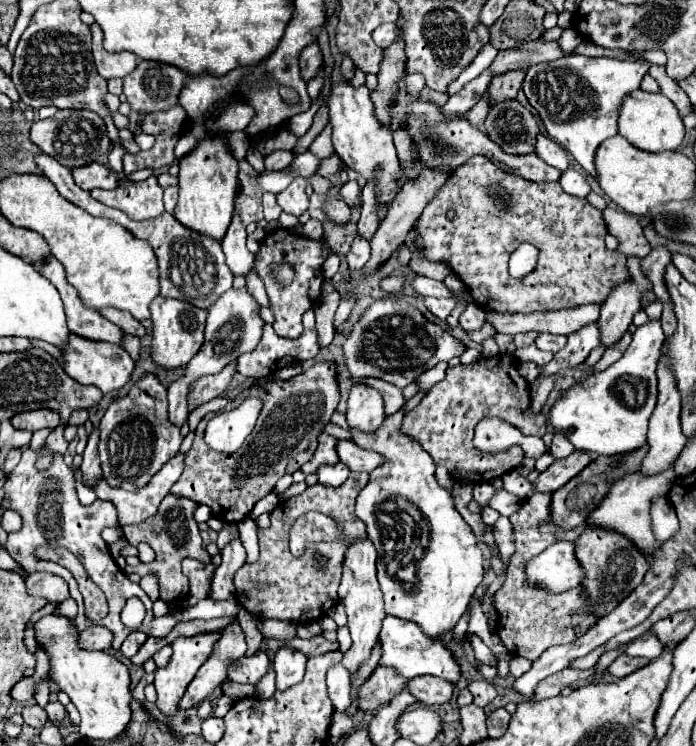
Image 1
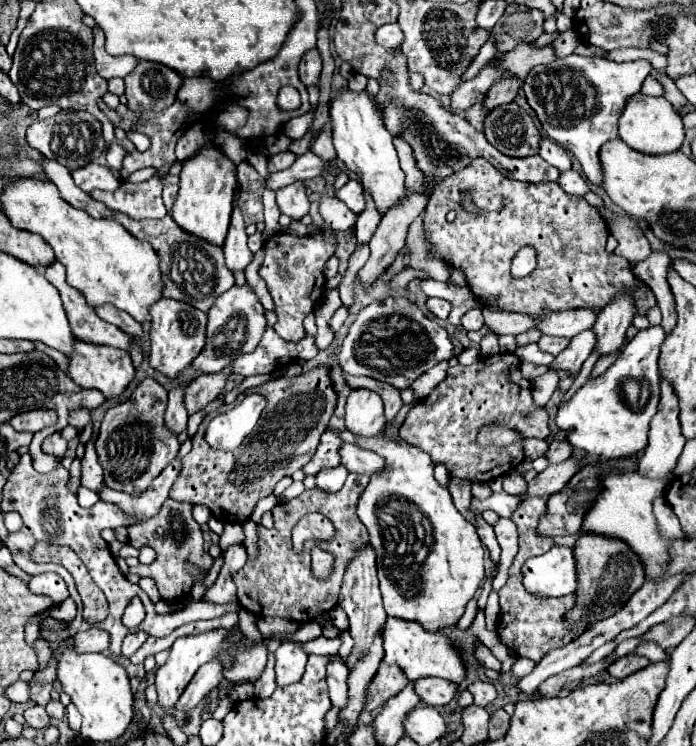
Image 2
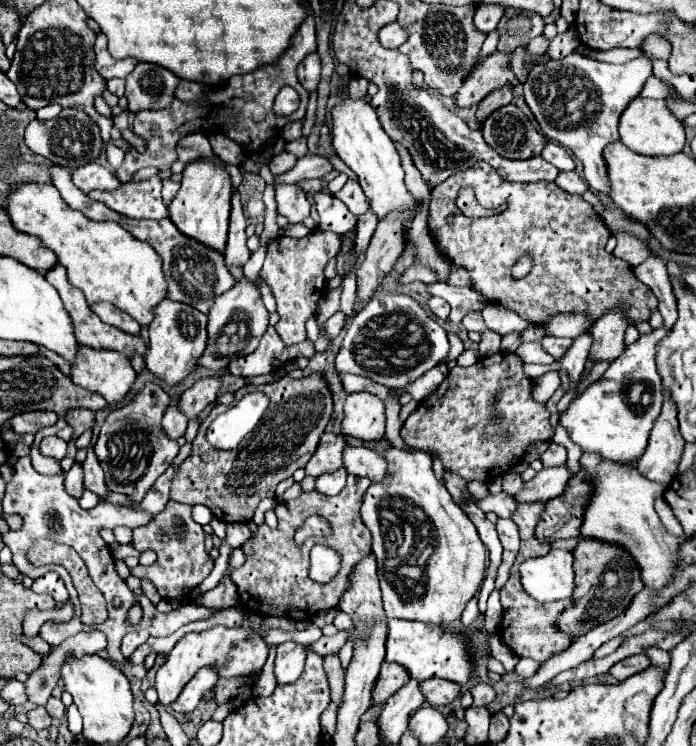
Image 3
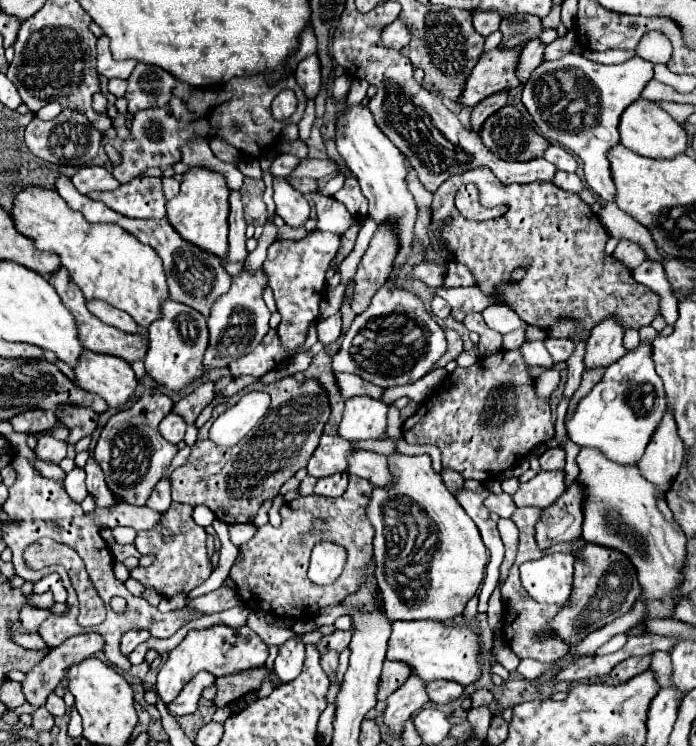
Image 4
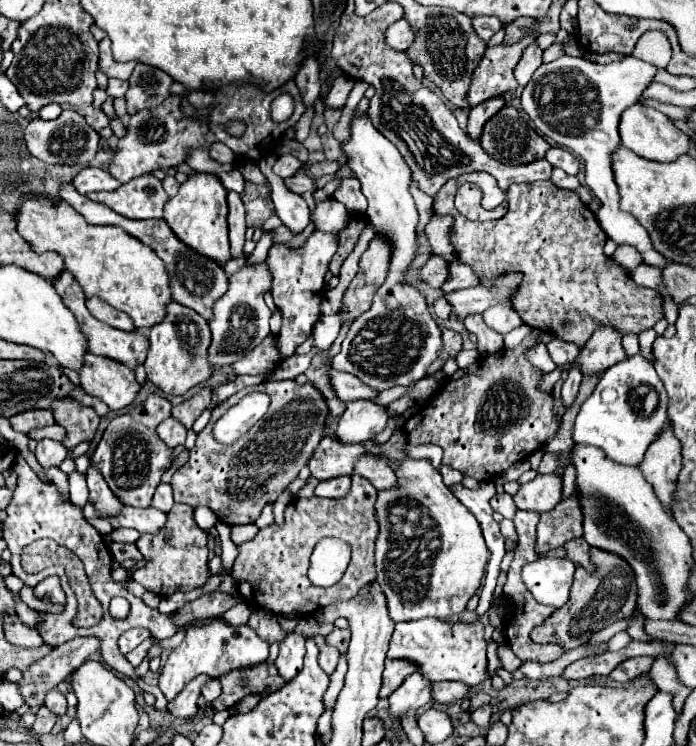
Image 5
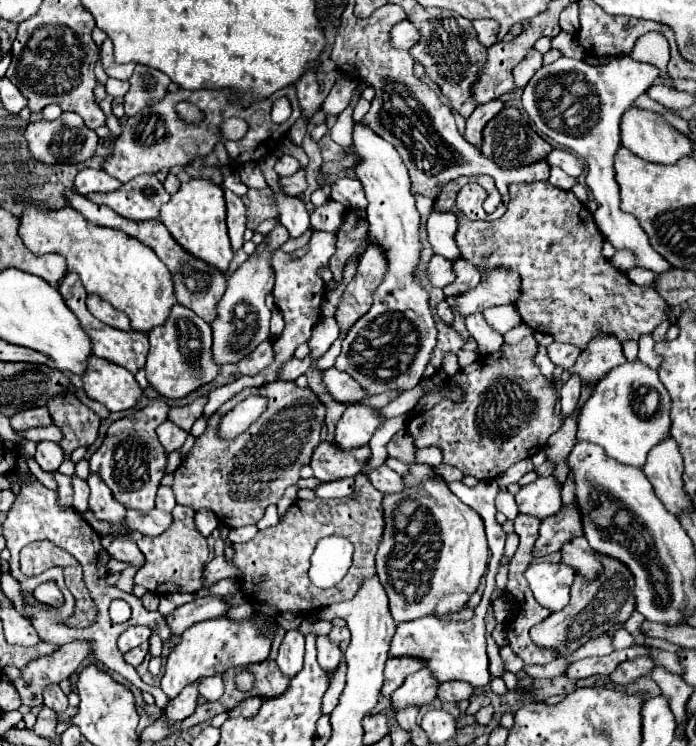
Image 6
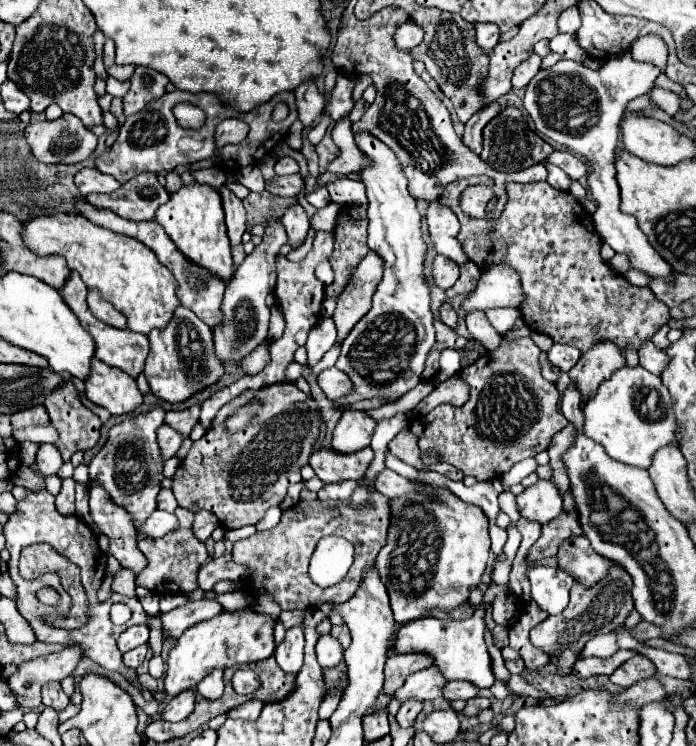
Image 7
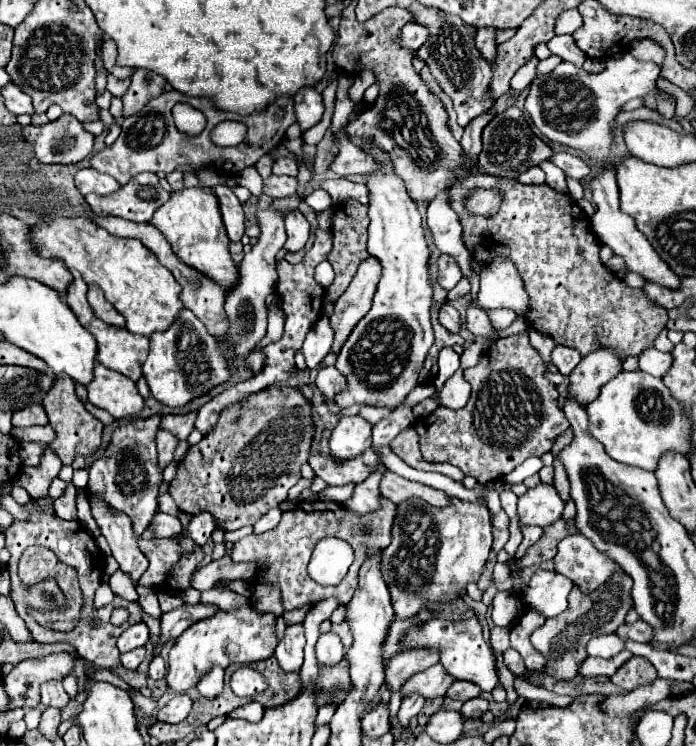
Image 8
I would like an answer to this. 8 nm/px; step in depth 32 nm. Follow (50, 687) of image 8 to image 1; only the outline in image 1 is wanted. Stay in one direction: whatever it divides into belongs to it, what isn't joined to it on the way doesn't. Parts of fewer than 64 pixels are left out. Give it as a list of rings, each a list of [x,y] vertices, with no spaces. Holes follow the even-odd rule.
[[[48,702],[46,714],[48,714],[48,720],[50,720],[50,722],[60,724],[60,722],[64,720],[64,716],[66,716],[66,710],[64,710],[64,706],[62,706],[60,702]]]

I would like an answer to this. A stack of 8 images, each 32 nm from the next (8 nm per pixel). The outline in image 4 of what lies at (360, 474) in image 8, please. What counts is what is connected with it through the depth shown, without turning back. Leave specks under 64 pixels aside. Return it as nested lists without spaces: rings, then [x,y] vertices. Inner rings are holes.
[[[322,434],[320,444],[306,466],[308,474],[314,478],[322,478],[322,476],[330,476],[336,472],[346,472],[348,468],[346,456],[350,450],[352,450],[352,444],[344,440],[342,436]]]

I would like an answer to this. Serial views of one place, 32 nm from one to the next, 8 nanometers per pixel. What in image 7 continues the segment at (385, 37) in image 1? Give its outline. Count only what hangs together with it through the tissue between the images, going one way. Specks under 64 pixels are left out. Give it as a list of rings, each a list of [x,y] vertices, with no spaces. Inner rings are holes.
[[[404,22],[400,24],[400,28],[396,28],[396,36],[394,36],[394,44],[400,50],[412,50],[416,44],[420,44],[424,38],[424,30],[418,28],[414,22]]]

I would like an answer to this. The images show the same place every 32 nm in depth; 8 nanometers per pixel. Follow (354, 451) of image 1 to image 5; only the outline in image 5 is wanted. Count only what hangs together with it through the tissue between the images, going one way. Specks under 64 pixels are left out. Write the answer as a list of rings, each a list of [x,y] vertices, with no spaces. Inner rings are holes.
[[[366,452],[364,456],[360,456],[360,460],[356,460],[356,472],[370,480],[372,486],[378,490],[388,490],[396,486],[396,476],[388,466],[386,456],[374,456],[372,452]]]

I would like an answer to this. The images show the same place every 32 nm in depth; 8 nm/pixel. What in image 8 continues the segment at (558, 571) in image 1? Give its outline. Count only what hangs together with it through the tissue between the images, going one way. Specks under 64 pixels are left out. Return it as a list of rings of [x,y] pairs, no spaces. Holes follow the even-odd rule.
[[[538,568],[530,578],[526,602],[546,618],[558,616],[566,610],[572,586],[574,584],[566,576],[560,576],[560,572]]]

